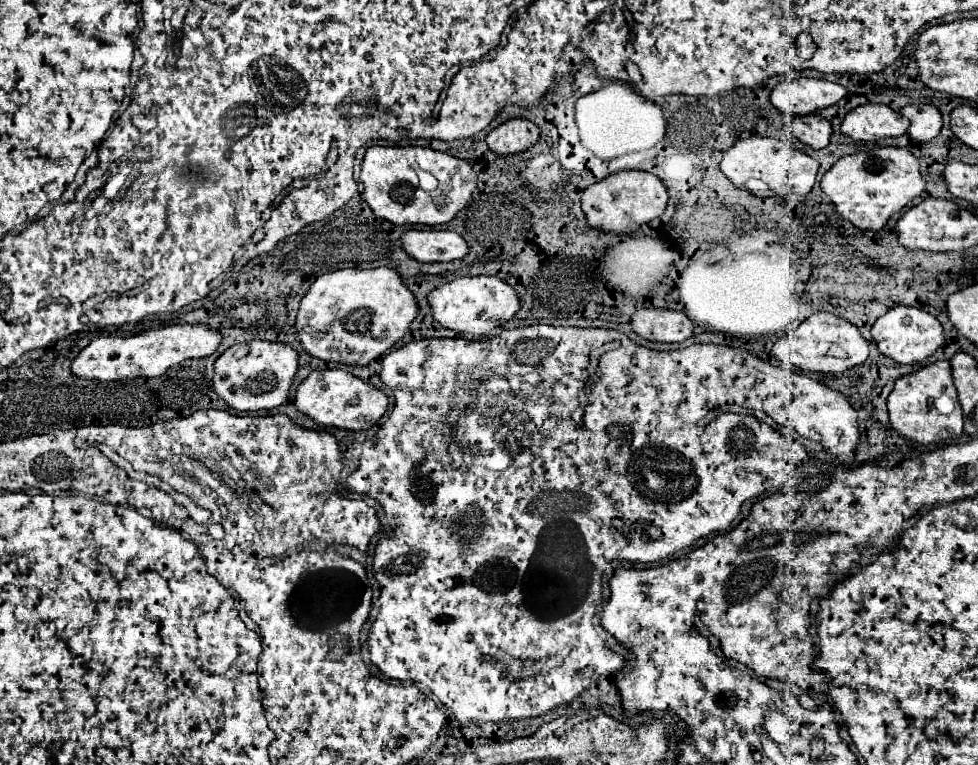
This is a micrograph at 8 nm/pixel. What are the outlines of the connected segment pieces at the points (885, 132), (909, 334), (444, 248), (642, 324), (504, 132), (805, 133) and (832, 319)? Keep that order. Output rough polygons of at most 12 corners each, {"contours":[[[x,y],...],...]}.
{"contours":[[[860,105],[840,131],[854,141],[904,135],[910,121],[888,105]],[[896,305],[872,325],[882,355],[922,363],[944,343],[924,309]],[[408,229],[402,249],[416,261],[468,253],[456,231]],[[640,309],[630,325],[640,337],[682,343],[690,319],[670,309]],[[512,117],[486,135],[494,153],[532,147],[540,129],[530,119]],[[820,115],[792,117],[792,133],[804,145],[822,149],[832,127]],[[814,313],[772,355],[804,371],[842,373],[868,359],[846,319]]]}

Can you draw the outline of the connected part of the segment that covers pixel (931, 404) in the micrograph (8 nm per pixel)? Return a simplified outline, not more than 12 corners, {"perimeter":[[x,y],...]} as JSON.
{"perimeter":[[948,361],[900,377],[896,433],[918,445],[962,437]]}

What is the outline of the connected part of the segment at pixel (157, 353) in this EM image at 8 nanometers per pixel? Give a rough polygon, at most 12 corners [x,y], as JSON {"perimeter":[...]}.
{"perimeter":[[206,325],[98,337],[70,365],[78,379],[160,377],[212,355]]}

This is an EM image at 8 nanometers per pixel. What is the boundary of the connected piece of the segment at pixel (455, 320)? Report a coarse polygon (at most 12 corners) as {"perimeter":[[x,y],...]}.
{"perimeter":[[490,275],[456,277],[428,295],[434,321],[486,335],[520,309]]}

